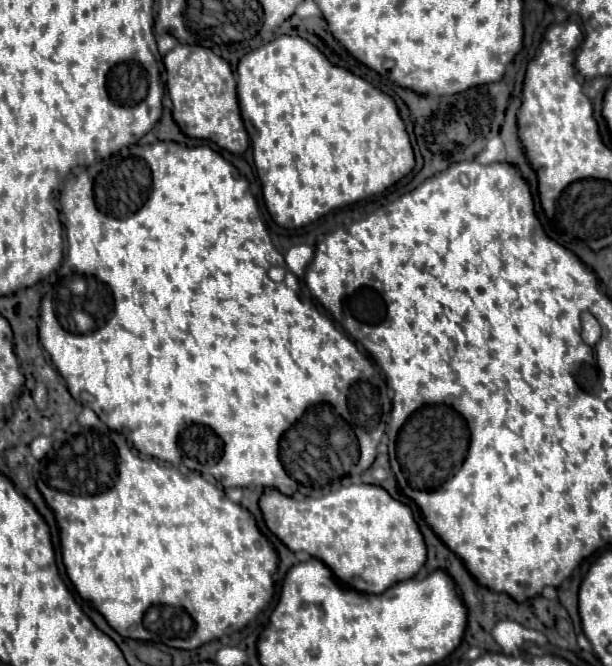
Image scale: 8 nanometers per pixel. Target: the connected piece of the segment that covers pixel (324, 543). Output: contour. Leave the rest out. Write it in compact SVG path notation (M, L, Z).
M338 480L337 487L329 495L307 497L303 501L295 501L279 493L277 489L265 489L265 493L259 499L259 507L263 511L263 519L269 531L273 531L291 551L305 551L321 559L337 575L337 579L341 579L341 583L361 593L383 593L397 581L411 579L419 573L427 559L427 547L411 507L407 503L393 499L379 485L358 482L339 487Z

